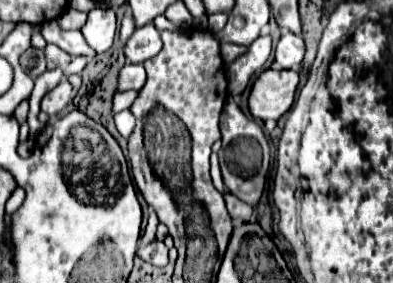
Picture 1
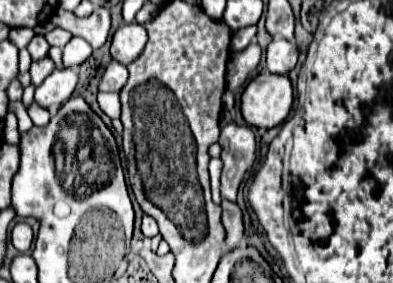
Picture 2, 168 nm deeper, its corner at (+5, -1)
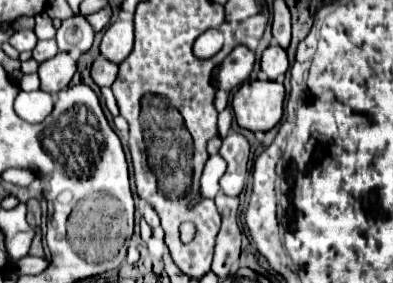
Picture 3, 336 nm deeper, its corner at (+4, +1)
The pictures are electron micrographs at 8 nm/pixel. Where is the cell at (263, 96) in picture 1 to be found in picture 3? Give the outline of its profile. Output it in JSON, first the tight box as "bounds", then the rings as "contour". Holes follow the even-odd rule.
{"bounds":[232,80,284,132],"contour":[[[270,80],[244,82],[232,98],[236,124],[250,132],[268,132],[282,118],[284,86]]]}

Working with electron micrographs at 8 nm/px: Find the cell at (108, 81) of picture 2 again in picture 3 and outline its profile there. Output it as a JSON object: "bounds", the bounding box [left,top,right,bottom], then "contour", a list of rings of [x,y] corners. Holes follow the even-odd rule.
{"bounds":[90,56,118,86],"contour":[[[98,56],[98,58],[92,62],[90,76],[92,76],[92,80],[94,80],[98,86],[112,86],[116,74],[118,74],[118,66],[112,64],[110,60]]]}

